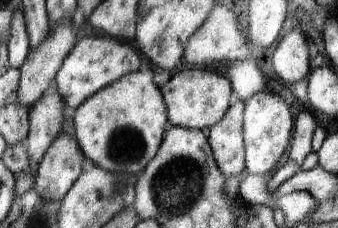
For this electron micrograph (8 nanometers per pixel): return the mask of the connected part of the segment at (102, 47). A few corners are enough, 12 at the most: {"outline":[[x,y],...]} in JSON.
{"outline":[[83,36],[56,83],[75,111],[136,73],[140,57],[112,37]]}

